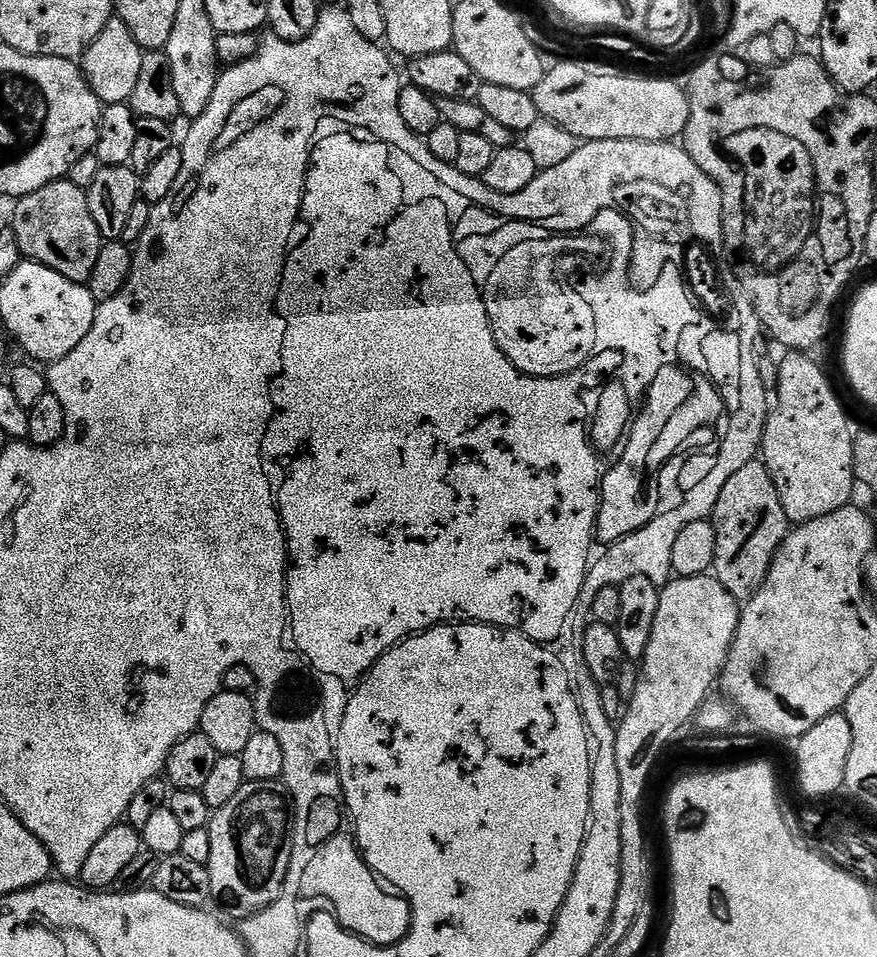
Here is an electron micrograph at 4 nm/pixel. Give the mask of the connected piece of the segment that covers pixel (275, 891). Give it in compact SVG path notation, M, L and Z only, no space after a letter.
M249 780L242 786L242 790L238 790L238 794L234 794L234 798L230 798L230 802L226 802L226 806L215 809L212 813L211 821L207 827L210 834L210 862L207 868L210 874L210 890L212 891L211 899L221 904L226 911L232 916L240 916L239 918L247 918L258 914L264 908L268 908L282 894L284 889L284 879L288 873L288 867L292 861L292 842L294 835L294 808L290 803L290 793L283 783L271 780L270 782L254 782Z

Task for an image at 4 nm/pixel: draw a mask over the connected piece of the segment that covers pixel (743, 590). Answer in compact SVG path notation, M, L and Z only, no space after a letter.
M759 459L746 462L742 470L730 474L710 519L716 531L714 575L736 601L746 602L766 582L772 560L790 531L778 490Z

